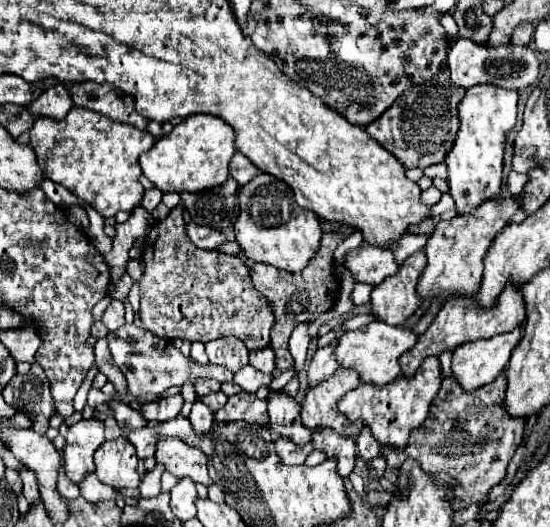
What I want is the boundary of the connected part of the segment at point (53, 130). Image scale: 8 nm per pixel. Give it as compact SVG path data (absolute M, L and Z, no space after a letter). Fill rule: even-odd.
M78 106L60 122L36 118L34 126L28 130L28 144L34 148L44 176L88 202L104 218L112 218L118 212L130 212L140 204L144 188L138 180L142 174L138 156L150 150L154 142L148 130L108 120L98 112Z

